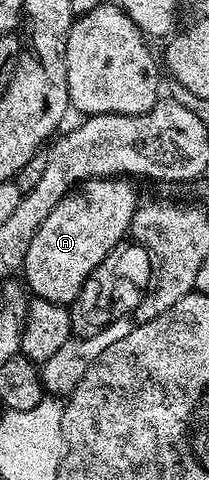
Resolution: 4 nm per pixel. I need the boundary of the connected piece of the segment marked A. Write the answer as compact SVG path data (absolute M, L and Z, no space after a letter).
M126 177L86 179L83 183L71 187L69 193L58 202L56 209L52 209L52 213L44 217L44 225L36 229L32 245L28 245L28 257L24 257L21 269L31 296L63 305L73 303L80 289L84 289L84 281L88 281L92 269L96 269L96 265L100 265L100 261L108 257L112 248L127 238L132 217L140 206L140 198L138 199L130 183L133 182Z

